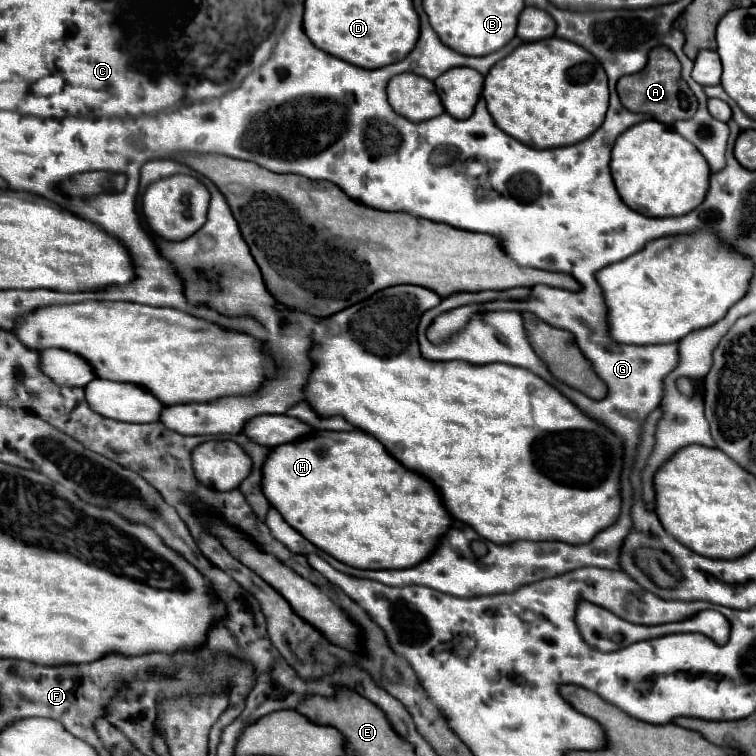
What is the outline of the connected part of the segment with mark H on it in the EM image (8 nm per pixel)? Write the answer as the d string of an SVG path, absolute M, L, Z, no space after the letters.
M314 431L302 439L296 439L292 443L284 443L284 445L278 445L274 447L264 465L262 465L262 493L266 495L266 499L270 501L270 505L284 517L284 521L294 527L300 535L304 535L312 545L316 545L318 549L322 549L324 553L332 555L334 559L350 565L350 567L356 567L356 569L408 569L408 567L414 567L416 563L420 563L422 559L426 559L434 547L436 547L436 539L440 539L440 535L450 527L452 519L450 515L446 513L442 501L440 501L440 495L438 491L434 489L432 483L428 483L424 477L412 473L412 471L406 471L386 449L380 441L376 441L374 437L366 435L364 431Z

